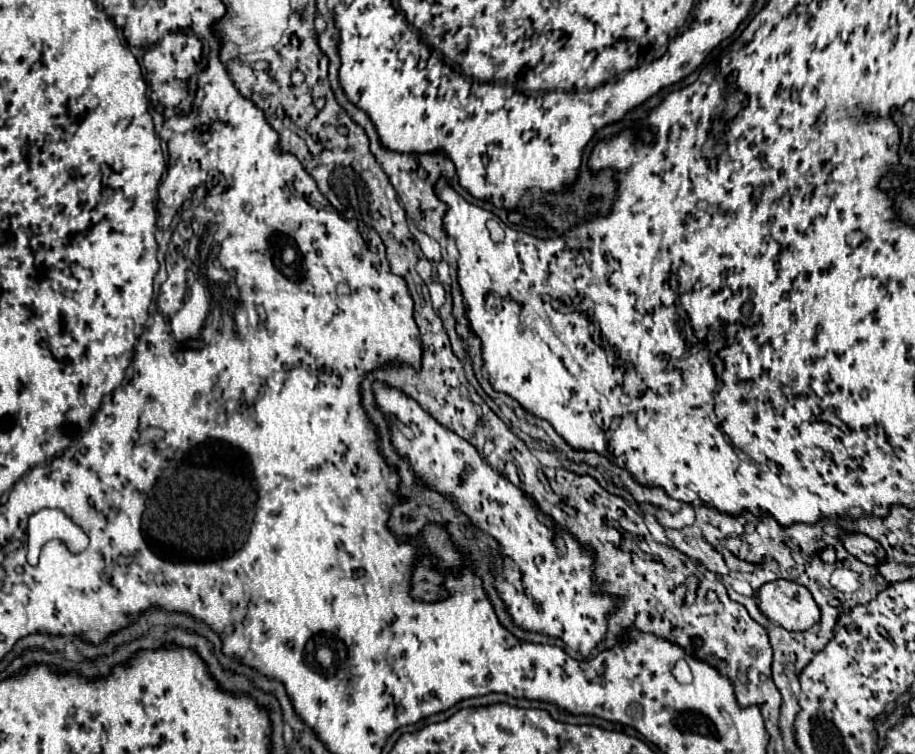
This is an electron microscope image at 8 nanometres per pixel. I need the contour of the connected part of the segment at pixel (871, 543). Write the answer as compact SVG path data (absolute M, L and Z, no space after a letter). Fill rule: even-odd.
M841 532L841 540L845 544L845 548L855 556L859 558L861 562L869 564L869 566L879 566L879 562L885 562L887 560L887 554L883 550L883 546L863 534L845 534Z

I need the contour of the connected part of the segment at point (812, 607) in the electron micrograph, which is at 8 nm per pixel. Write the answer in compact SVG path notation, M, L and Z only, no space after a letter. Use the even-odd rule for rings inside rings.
M775 580L759 590L761 612L787 630L809 630L819 622L821 612L811 592L789 580Z

